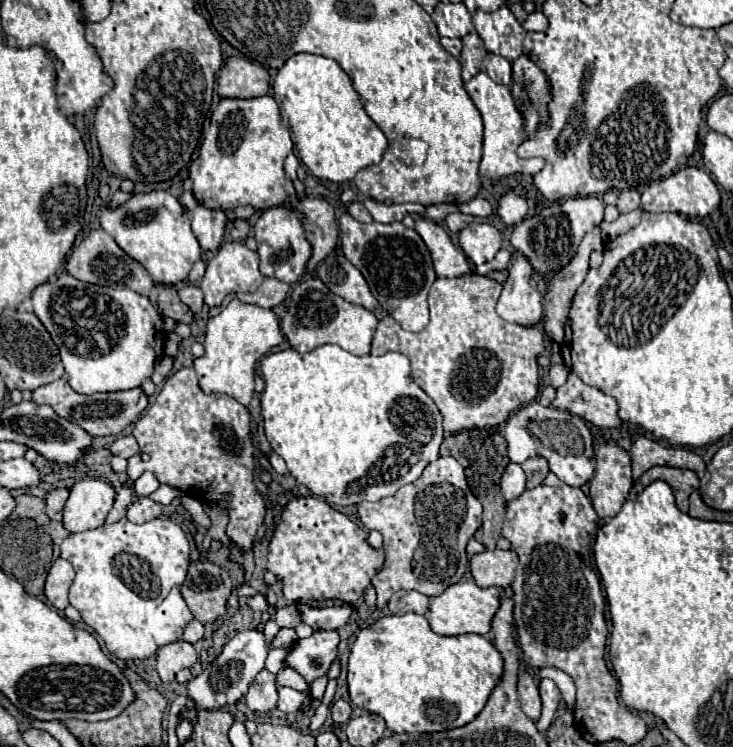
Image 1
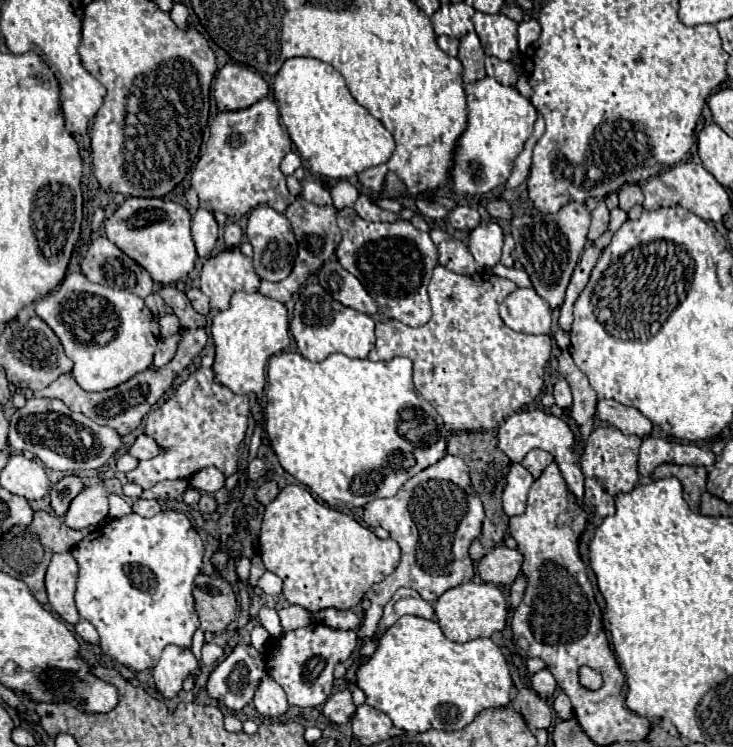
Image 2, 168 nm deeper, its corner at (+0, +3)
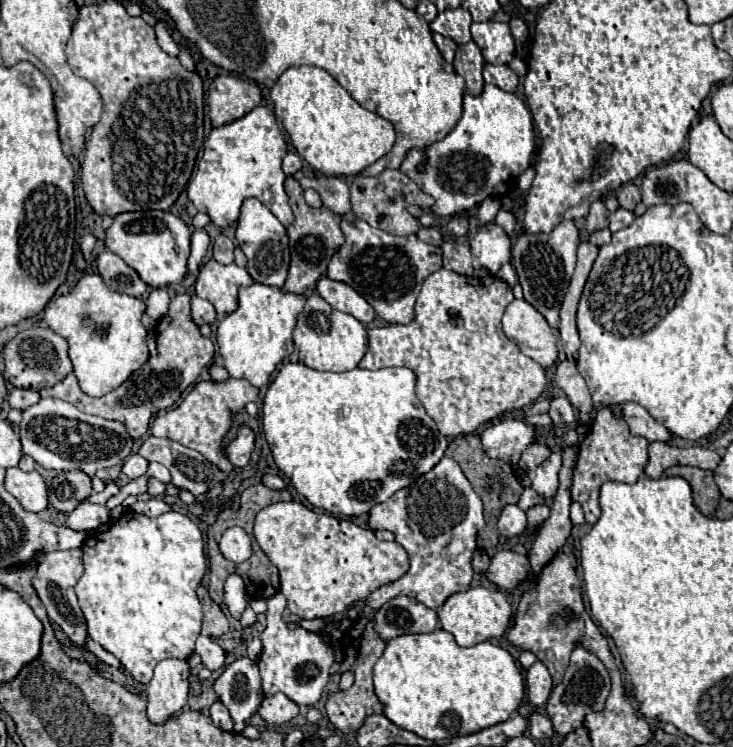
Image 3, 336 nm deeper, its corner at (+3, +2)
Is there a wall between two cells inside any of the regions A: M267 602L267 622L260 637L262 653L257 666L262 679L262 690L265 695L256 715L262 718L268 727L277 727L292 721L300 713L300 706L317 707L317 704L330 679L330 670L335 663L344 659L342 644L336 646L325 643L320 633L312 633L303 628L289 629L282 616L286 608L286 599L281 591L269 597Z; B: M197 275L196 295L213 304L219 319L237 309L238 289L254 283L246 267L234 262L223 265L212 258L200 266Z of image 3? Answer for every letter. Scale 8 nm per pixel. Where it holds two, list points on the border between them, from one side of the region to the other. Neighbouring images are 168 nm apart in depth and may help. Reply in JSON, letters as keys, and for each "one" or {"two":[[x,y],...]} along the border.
{"A":{"two":[[265,696],[280,691],[299,706]]},"B":"one"}

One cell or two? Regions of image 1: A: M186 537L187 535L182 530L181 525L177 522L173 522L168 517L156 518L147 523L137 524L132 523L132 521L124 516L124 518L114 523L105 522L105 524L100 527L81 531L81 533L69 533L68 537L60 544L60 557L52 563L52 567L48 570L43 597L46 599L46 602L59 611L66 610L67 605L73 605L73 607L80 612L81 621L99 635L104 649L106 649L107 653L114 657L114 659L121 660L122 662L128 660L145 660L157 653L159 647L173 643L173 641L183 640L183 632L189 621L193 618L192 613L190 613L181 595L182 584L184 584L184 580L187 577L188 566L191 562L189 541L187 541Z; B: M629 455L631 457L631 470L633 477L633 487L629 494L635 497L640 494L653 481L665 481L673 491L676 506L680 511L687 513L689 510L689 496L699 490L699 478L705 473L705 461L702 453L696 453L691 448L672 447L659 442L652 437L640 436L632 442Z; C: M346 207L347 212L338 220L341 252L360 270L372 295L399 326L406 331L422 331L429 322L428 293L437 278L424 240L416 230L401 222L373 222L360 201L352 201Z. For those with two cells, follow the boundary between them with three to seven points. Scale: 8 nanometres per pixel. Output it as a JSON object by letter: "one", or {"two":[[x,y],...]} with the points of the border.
{"A":{"two":[[60,557],[65,558],[71,564],[74,571],[68,588],[69,604]]},"B":{"two":[[699,477],[687,468],[656,465],[648,468],[633,482]]},"C":{"two":[[347,211],[355,220],[372,222]]}}

